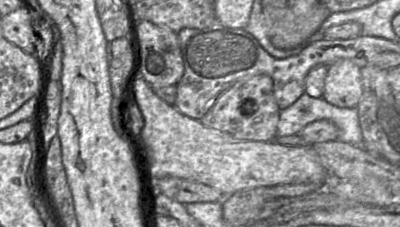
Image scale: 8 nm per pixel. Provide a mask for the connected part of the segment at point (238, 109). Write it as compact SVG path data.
M260 74L232 83L218 95L199 121L236 140L272 142L277 138L280 112L273 94L272 78Z

